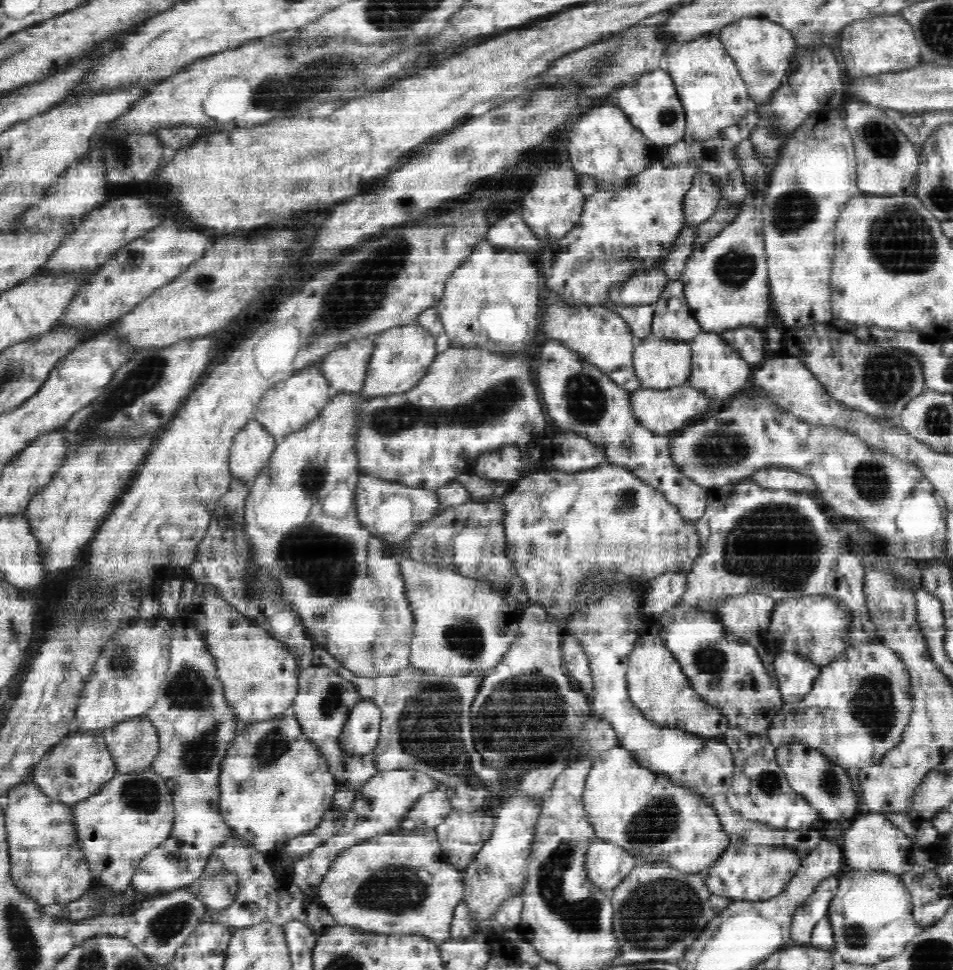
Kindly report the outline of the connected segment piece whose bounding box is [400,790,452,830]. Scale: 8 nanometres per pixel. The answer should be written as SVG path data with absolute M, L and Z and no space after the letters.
M437 790L424 795L418 804L407 814L400 828L406 830L420 826L438 826L452 810L451 802L445 792Z

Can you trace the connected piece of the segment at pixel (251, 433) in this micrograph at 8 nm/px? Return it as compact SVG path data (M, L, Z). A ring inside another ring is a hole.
M254 417L236 433L229 459L230 471L236 478L253 480L270 461L278 439Z

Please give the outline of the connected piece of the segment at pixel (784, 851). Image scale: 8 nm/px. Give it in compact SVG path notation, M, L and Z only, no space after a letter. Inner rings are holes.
M730 844L724 854L711 866L707 883L712 892L720 896L731 896L742 901L757 903L768 900L781 892L802 864L799 848L795 844Z

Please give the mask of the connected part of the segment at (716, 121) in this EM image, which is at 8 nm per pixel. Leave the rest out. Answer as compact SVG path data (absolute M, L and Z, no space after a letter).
M712 34L677 44L671 54L668 54L667 62L667 70L672 75L686 115L683 136L686 142L716 136L720 130L736 124L750 108L758 105L749 98L744 79L734 59L727 53L724 43Z

